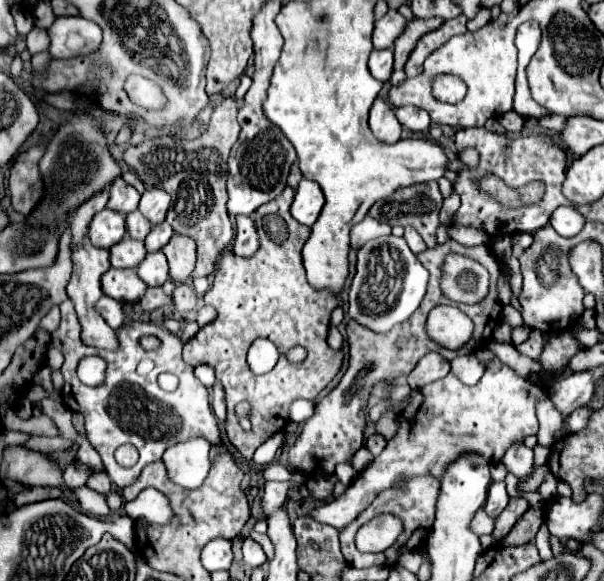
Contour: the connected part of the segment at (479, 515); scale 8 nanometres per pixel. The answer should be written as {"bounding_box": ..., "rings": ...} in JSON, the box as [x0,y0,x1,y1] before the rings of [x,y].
{"bounding_box":[471,510,495,536],"rings":[[[477,510],[473,520],[471,520],[471,530],[477,534],[477,536],[483,536],[483,534],[491,534],[495,528],[495,522],[485,514],[485,510]]]}

